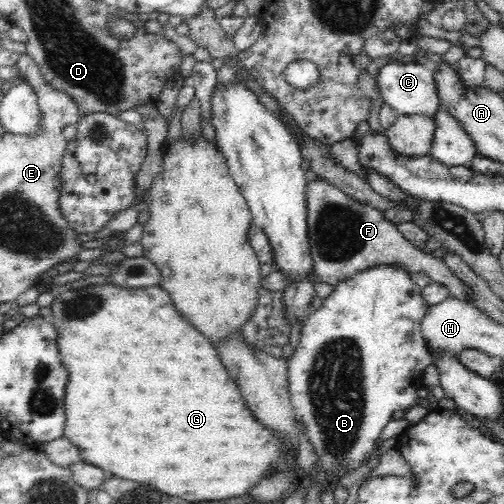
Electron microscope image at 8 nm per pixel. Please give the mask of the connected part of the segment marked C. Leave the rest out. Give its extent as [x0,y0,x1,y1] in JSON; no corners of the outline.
[377,59,440,117]

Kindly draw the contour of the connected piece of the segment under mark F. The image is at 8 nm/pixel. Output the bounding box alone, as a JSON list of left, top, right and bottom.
[305,179,470,303]

